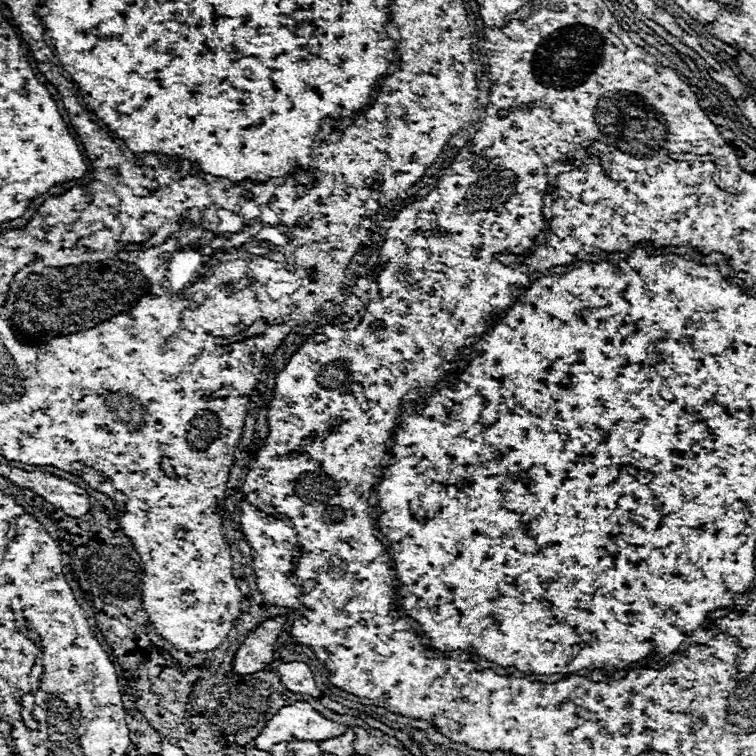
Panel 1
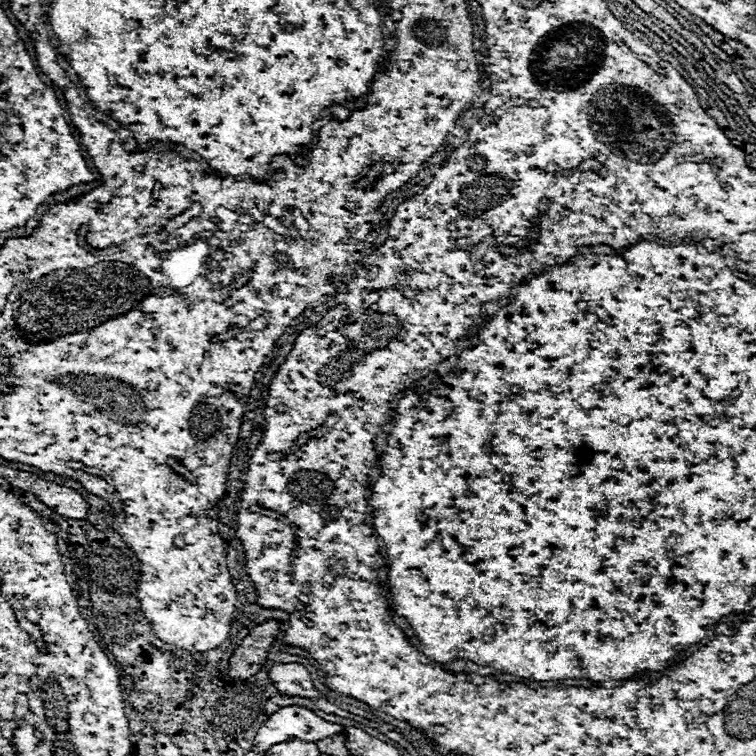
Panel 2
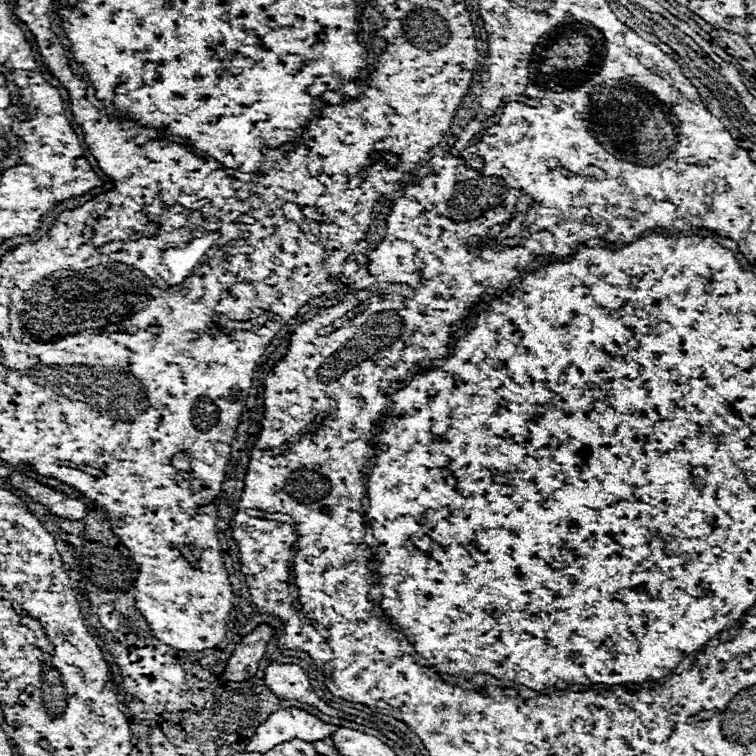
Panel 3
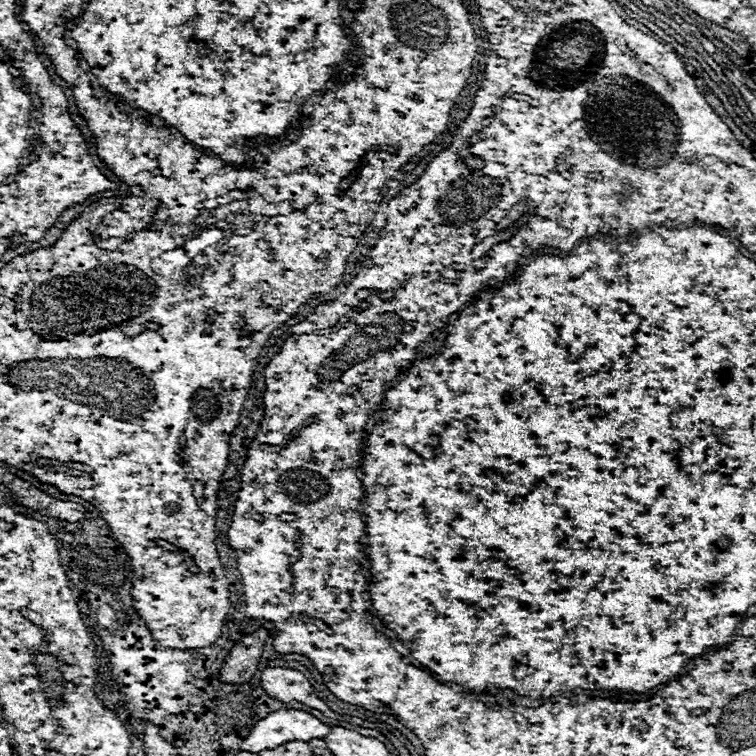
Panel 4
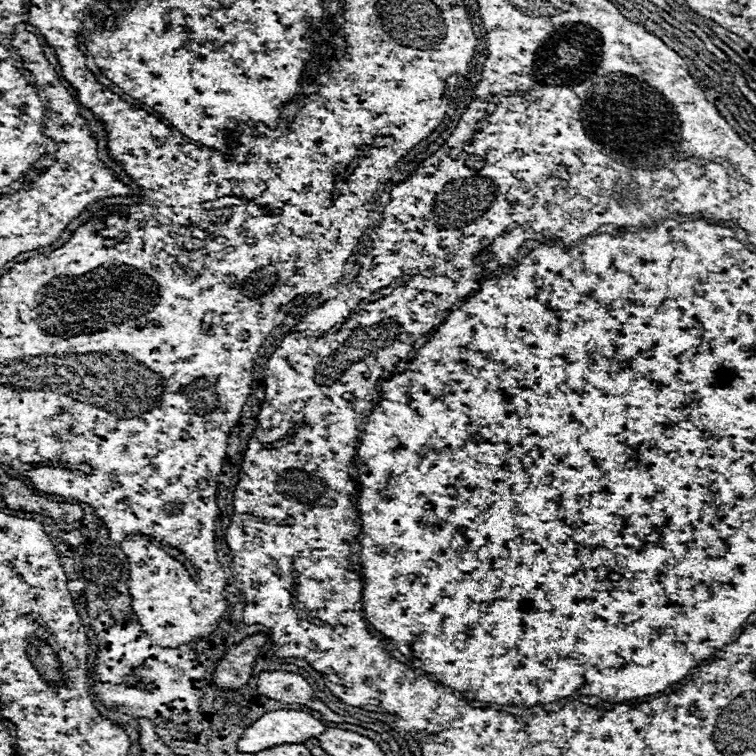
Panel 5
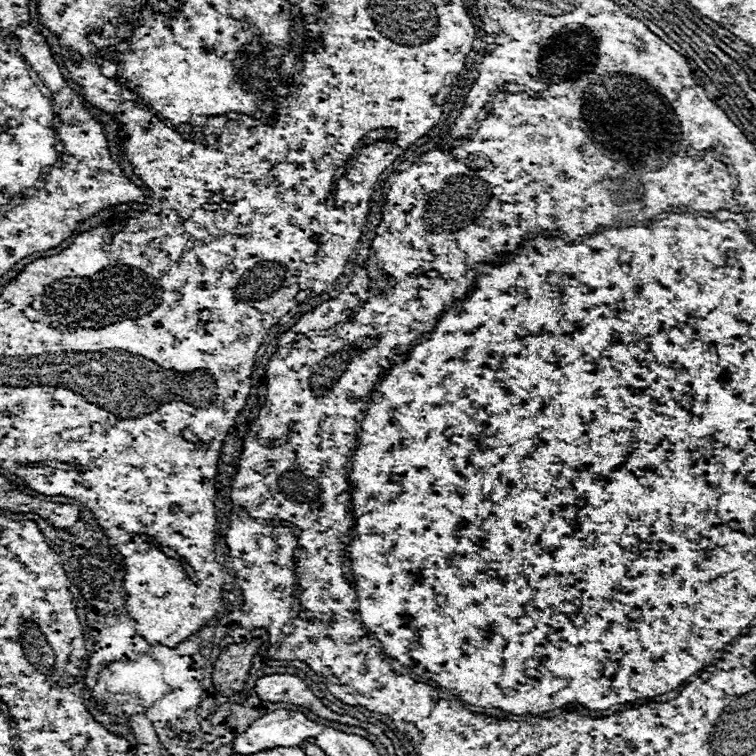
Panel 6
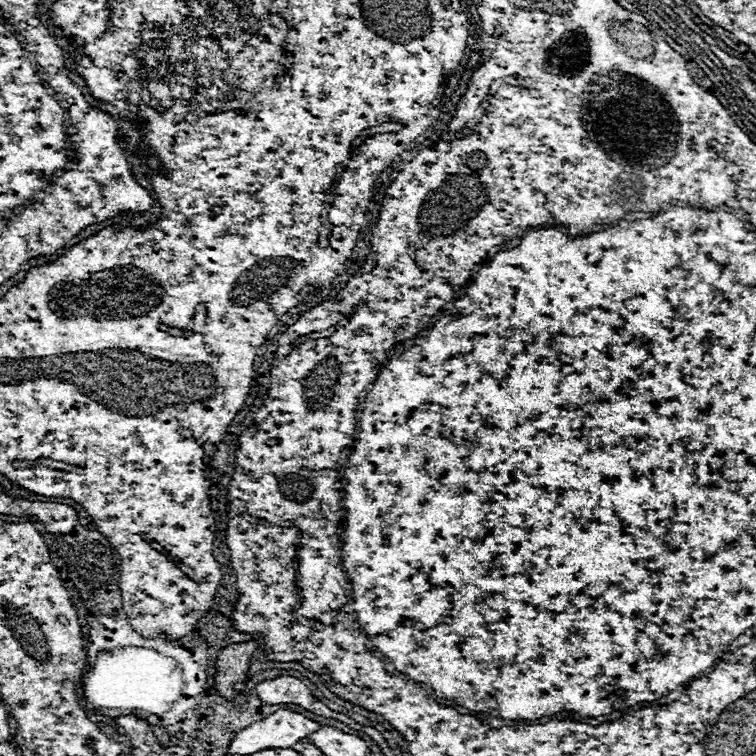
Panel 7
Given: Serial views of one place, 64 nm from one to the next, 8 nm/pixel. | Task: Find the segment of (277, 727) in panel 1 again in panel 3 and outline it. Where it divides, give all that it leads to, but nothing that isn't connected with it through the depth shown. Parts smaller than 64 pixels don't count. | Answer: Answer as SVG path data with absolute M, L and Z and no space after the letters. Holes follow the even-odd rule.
M284 708L268 716L266 722L262 722L256 728L256 734L248 742L248 752L268 752L272 746L290 742L294 738L304 742L316 742L324 740L326 736L332 736L338 726L326 724L314 714L300 710L300 708Z

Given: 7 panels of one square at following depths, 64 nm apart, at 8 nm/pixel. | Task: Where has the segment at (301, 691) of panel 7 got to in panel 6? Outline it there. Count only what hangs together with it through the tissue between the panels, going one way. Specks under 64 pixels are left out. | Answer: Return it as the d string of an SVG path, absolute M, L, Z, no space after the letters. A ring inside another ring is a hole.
M270 674L256 680L256 692L260 698L266 698L268 702L286 702L286 704L298 704L320 718L332 720L332 710L326 708L308 688L308 684L292 674Z

